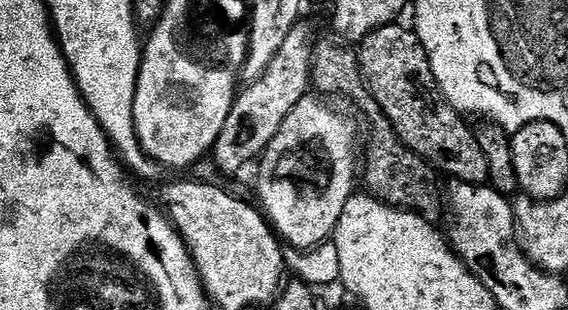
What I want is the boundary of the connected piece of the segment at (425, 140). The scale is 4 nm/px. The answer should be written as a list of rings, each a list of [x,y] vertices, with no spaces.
[[[400,22],[387,24],[360,41],[358,59],[365,84],[378,106],[382,106],[398,138],[414,154],[427,160],[437,173],[452,176],[448,178],[453,181],[487,185],[486,154],[482,154],[482,146],[478,146],[475,131],[468,129],[469,121],[436,87],[428,55],[416,31],[402,25]]]

